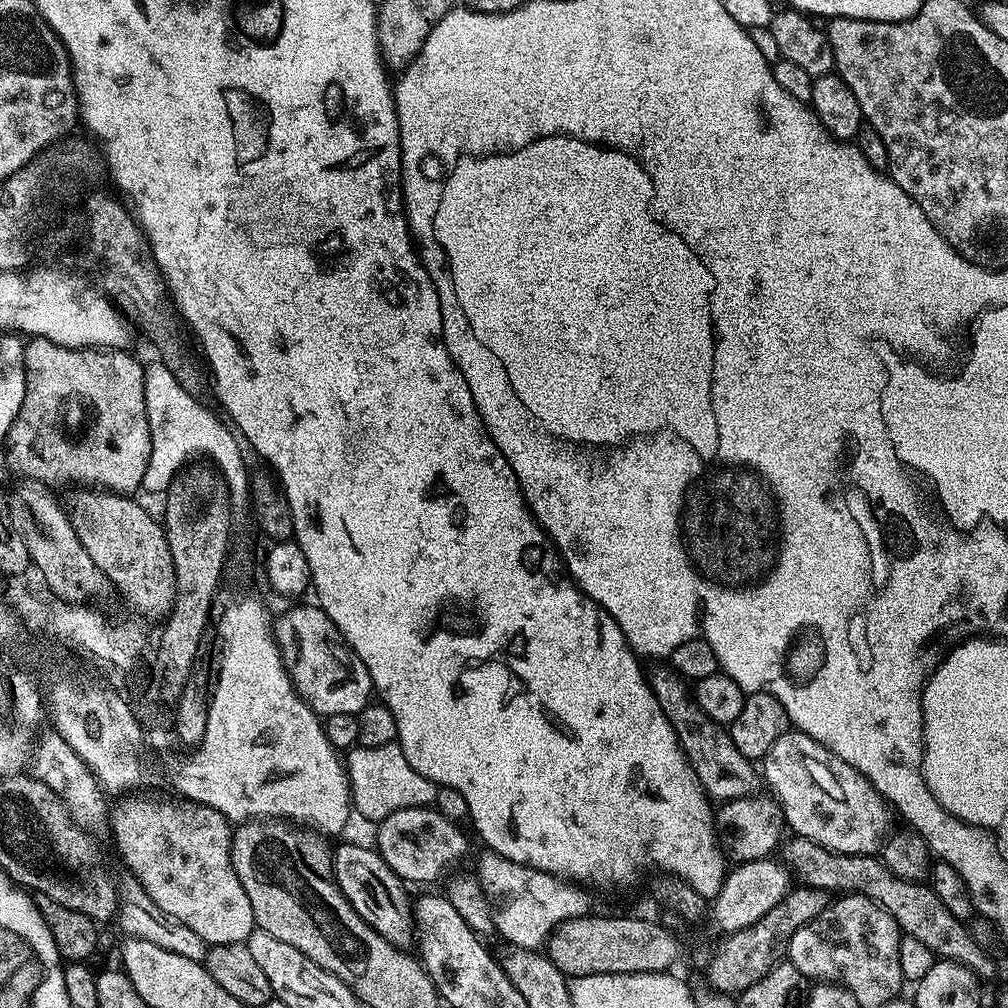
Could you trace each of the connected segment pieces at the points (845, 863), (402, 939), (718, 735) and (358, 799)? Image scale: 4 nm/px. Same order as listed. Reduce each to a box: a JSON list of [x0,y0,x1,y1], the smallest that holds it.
[[778,834,995,978],[334,844,414,950],[650,666,758,802],[346,742,437,822]]

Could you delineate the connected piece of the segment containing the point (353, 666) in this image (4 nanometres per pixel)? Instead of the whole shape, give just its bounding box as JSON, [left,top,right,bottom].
[274,603,374,718]

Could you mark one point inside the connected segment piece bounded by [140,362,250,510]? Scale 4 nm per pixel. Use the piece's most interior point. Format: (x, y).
(180, 426)

